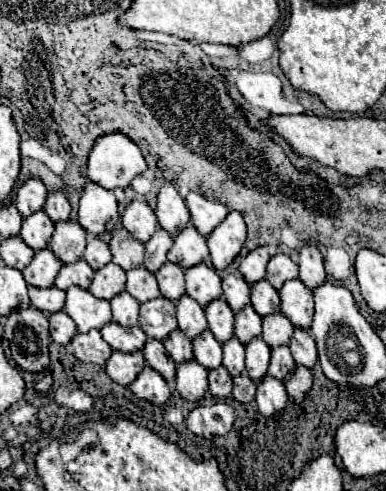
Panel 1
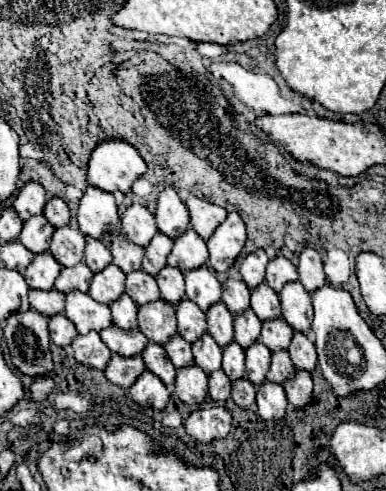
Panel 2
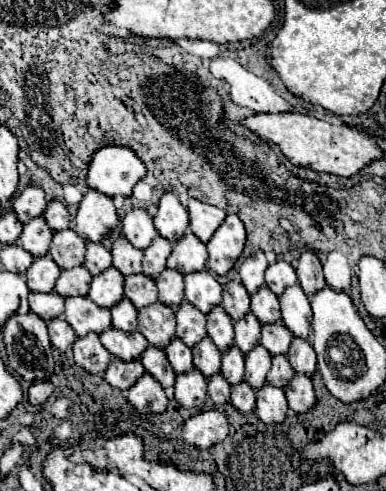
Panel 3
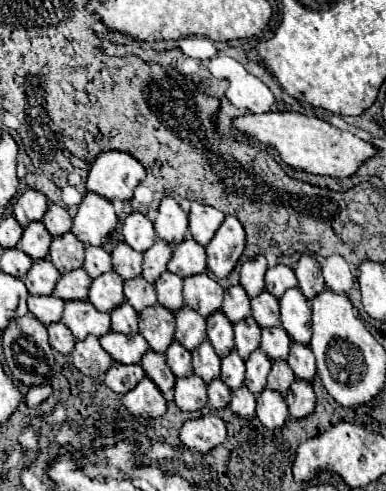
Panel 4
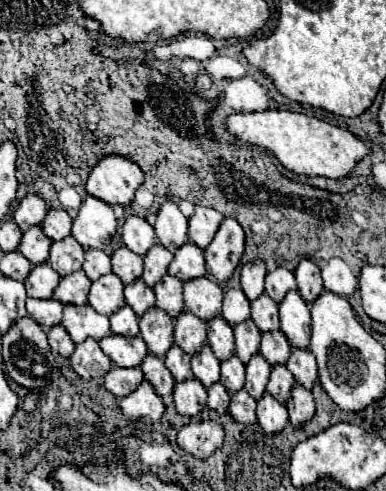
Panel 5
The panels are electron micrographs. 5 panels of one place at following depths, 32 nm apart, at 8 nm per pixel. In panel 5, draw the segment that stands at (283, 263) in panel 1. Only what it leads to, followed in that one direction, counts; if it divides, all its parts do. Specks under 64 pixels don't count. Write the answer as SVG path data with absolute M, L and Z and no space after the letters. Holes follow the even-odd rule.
M278 266L274 272L266 274L266 294L276 304L280 304L280 300L284 300L290 290L296 290L296 278L290 270Z

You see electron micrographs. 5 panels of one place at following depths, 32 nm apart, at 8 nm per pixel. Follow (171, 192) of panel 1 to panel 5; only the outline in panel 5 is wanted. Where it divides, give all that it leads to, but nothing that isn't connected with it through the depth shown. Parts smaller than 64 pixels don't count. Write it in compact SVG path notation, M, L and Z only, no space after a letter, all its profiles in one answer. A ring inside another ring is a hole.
M168 200L162 204L158 216L156 216L156 224L154 224L154 232L158 242L168 248L170 252L176 252L176 248L180 248L180 244L186 244L186 232L188 232L188 220L184 218L184 214L178 210L178 206Z

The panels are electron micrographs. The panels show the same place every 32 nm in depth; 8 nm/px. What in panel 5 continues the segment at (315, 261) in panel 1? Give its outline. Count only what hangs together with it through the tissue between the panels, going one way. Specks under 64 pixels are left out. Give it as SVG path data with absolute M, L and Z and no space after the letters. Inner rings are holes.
M302 260L296 268L296 282L298 282L298 292L306 302L316 300L324 292L322 278L320 278L320 268L312 260Z

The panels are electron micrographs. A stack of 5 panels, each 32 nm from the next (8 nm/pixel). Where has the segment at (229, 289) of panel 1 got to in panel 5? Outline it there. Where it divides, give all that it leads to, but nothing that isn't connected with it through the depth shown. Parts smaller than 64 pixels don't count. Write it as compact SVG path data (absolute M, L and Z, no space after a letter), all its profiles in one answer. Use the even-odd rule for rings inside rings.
M228 290L224 294L224 304L222 304L222 318L230 324L236 326L244 320L250 318L250 302L244 296L244 292L238 290Z

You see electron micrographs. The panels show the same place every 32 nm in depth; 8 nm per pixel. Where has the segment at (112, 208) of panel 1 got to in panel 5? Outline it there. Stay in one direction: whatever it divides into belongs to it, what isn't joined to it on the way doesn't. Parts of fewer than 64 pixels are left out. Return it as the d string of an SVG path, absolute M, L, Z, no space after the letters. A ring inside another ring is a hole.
M86 196L74 220L72 236L78 240L78 244L82 244L84 250L86 248L104 250L112 242L114 234L116 234L114 210L106 202L94 196Z

